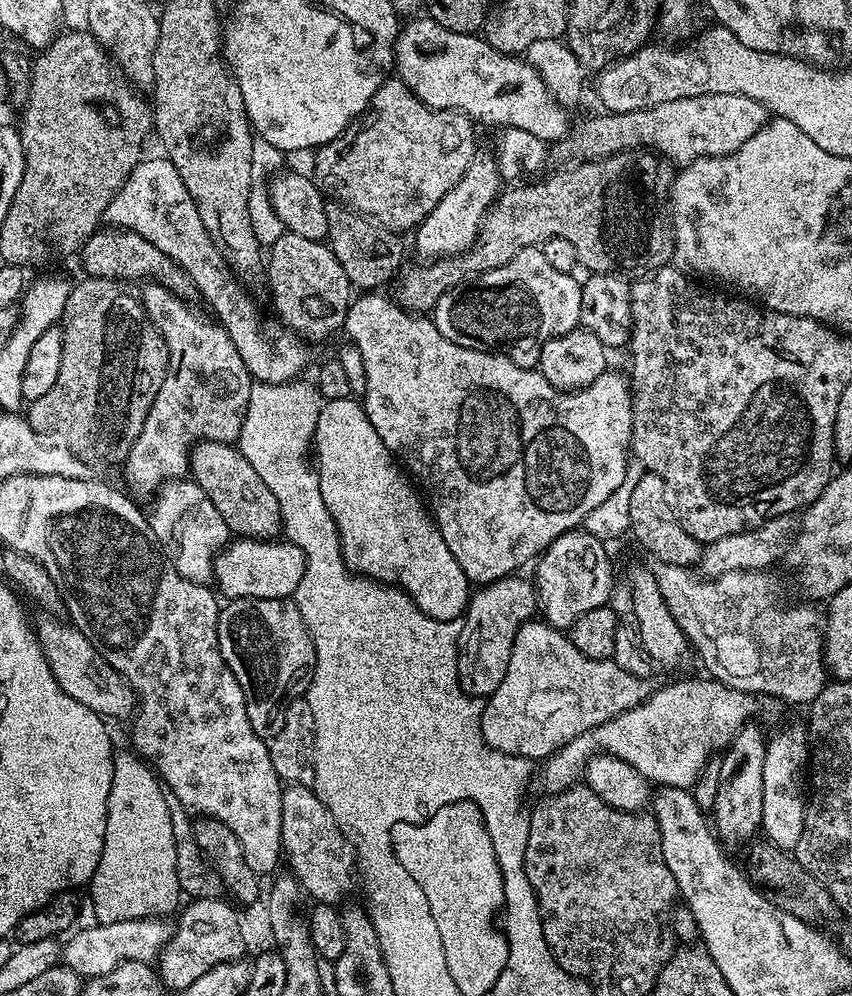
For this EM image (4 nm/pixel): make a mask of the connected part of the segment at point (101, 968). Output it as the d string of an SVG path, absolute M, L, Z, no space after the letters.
M149 918L130 922L110 922L109 924L97 922L89 928L77 927L63 941L63 963L77 976L91 978L110 974L110 970L114 970L119 964L126 963L127 960L137 960L142 964L155 961L164 945L167 944L170 935L169 925L167 928L164 923L163 919Z

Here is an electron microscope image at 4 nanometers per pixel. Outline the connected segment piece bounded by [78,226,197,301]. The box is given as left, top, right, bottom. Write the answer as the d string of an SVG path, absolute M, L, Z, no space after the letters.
M104 226L93 232L88 237L88 241L84 243L83 248L80 249L79 260L81 266L88 271L85 273L92 278L121 282L149 280L166 286L176 296L181 296L183 300L187 301L191 301L197 295L196 287L192 285L191 278L184 273L182 266L178 266L178 262L174 262L166 254L162 254L162 250L158 250L158 246L146 242L146 238L142 238L142 234L134 234L125 228Z

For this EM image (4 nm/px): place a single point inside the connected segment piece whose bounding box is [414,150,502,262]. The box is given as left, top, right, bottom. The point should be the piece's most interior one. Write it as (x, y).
(449, 229)

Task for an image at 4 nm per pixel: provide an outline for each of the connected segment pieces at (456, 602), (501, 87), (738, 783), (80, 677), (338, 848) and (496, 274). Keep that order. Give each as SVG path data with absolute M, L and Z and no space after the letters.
M359 399L330 400L323 405L314 437L314 460L318 465L322 501L326 502L336 523L348 571L401 588L422 611L430 614L430 618L460 620L467 610L470 582L466 574L462 574L462 566L454 562L454 554L450 554L450 546L446 546L446 541L442 539L421 493L414 487L397 457L384 445L382 438L378 438L378 430L370 426L370 418L364 413Z
M418 16L411 20L414 21L410 23L407 21L401 27L396 38L393 63L397 77L422 103L434 109L463 112L477 125L500 124L501 129L530 130L534 138L545 142L551 140L560 142L569 135L569 109L552 97L546 82L542 82L538 70L529 64L527 59L516 54L499 52L497 48L488 44L487 39L475 33L466 35L447 30L427 16Z
M749 722L740 727L738 734L734 734L734 738L719 757L721 758L720 781L716 784L716 797L712 800L710 816L714 821L714 831L717 837L725 845L740 843L743 845L745 841L755 837L761 831L762 765L766 762L765 743L765 732L760 730L756 722Z
M40 614L40 617L34 620L36 641L44 651L46 662L56 679L56 685L66 694L70 694L74 702L90 706L90 710L94 710L100 716L131 717L137 703L130 685L78 629L61 620L52 614Z
M290 784L284 788L282 794L282 842L280 843L286 864L289 864L291 875L300 883L301 889L313 897L313 901L321 904L339 905L345 899L344 895L352 888L352 875L358 872L356 852L352 843L342 834L338 822L334 822L334 814L326 810L322 798L316 796L315 791L306 784Z
M543 247L527 248L506 262L506 266L498 266L475 277L474 282L463 289L465 292L461 296L443 296L434 309L434 319L442 338L450 338L450 342L458 346L499 350L518 366L535 369L540 362L541 346L552 337L566 334L579 325L582 310L580 286L573 273L554 270L554 266L550 266Z

